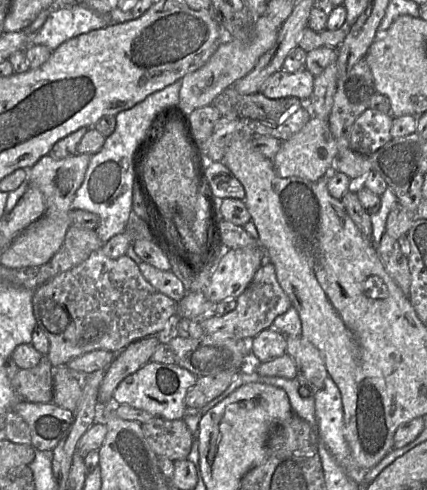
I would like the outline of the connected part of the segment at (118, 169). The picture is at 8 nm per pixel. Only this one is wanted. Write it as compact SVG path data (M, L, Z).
M179 80L164 89L155 92L128 110L118 113L114 132L106 137L102 149L91 156L85 178L77 190L72 209L97 214L100 218L95 230L101 241L106 243L113 236L123 233L133 211L133 189L137 187L134 172L134 153L143 138L152 119L158 111L168 105L179 105Z

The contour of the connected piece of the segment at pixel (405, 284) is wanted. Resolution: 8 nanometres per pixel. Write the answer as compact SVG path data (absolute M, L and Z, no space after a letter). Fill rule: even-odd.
M386 232L377 245L378 255L389 275L400 287L405 296L410 296L411 273L408 259L400 249L396 239Z

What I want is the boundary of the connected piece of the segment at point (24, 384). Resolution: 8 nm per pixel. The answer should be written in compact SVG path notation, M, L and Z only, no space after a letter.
M46 356L33 368L19 369L10 382L22 400L33 403L53 400L53 366Z

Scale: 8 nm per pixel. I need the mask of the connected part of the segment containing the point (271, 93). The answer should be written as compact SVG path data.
M306 68L294 73L281 69L264 83L261 92L270 99L296 97L308 102L313 92L314 79L315 76Z

